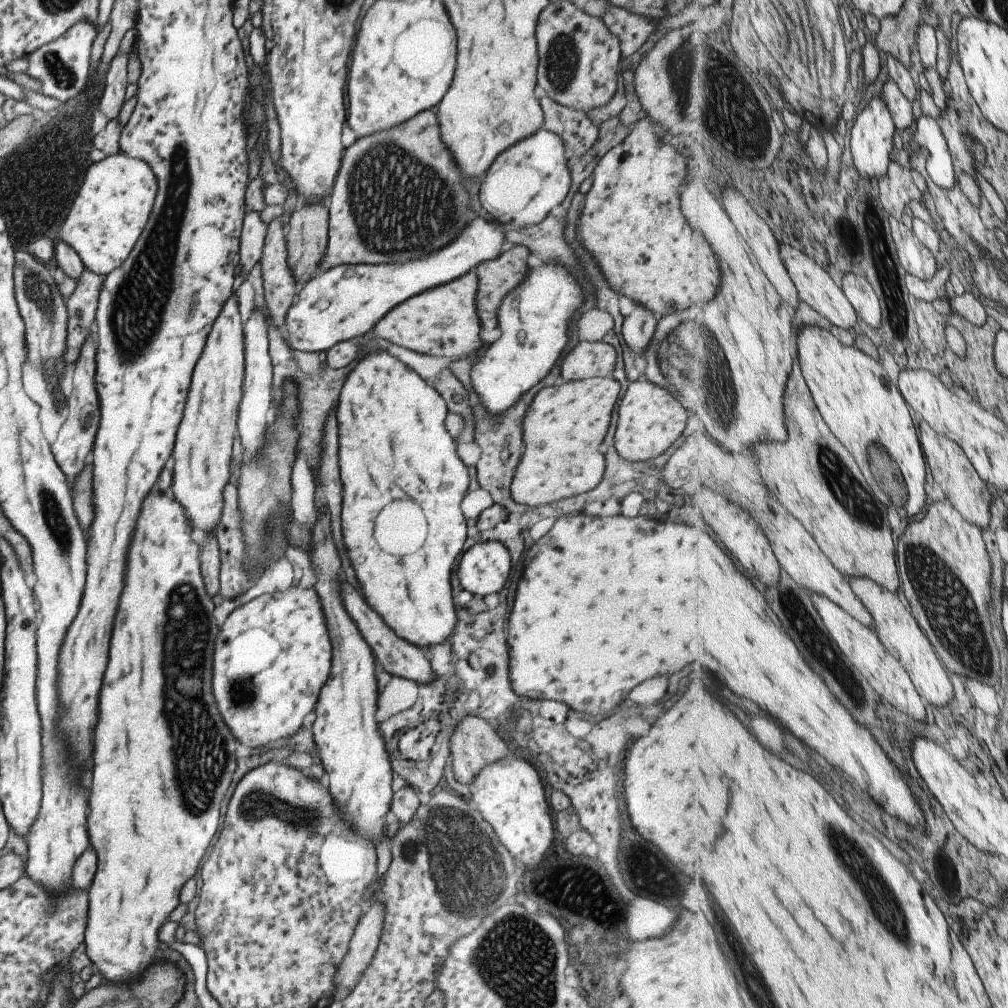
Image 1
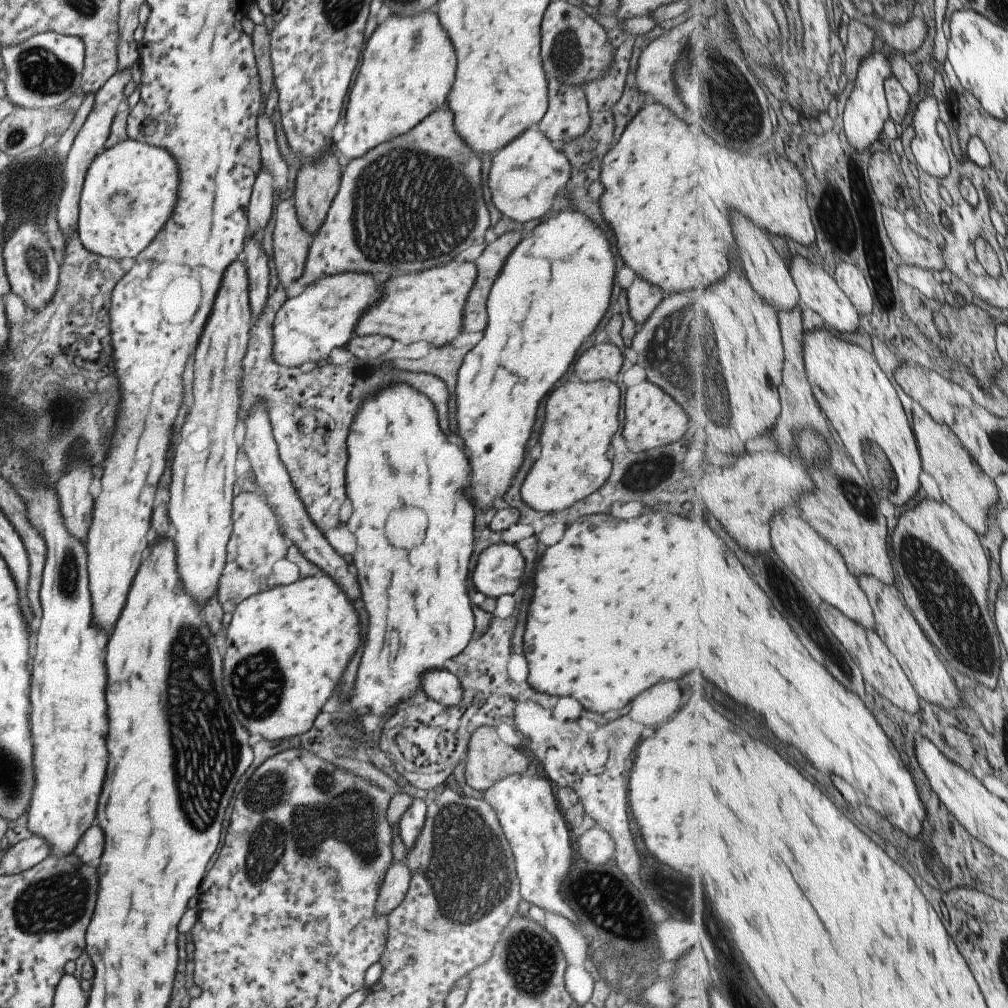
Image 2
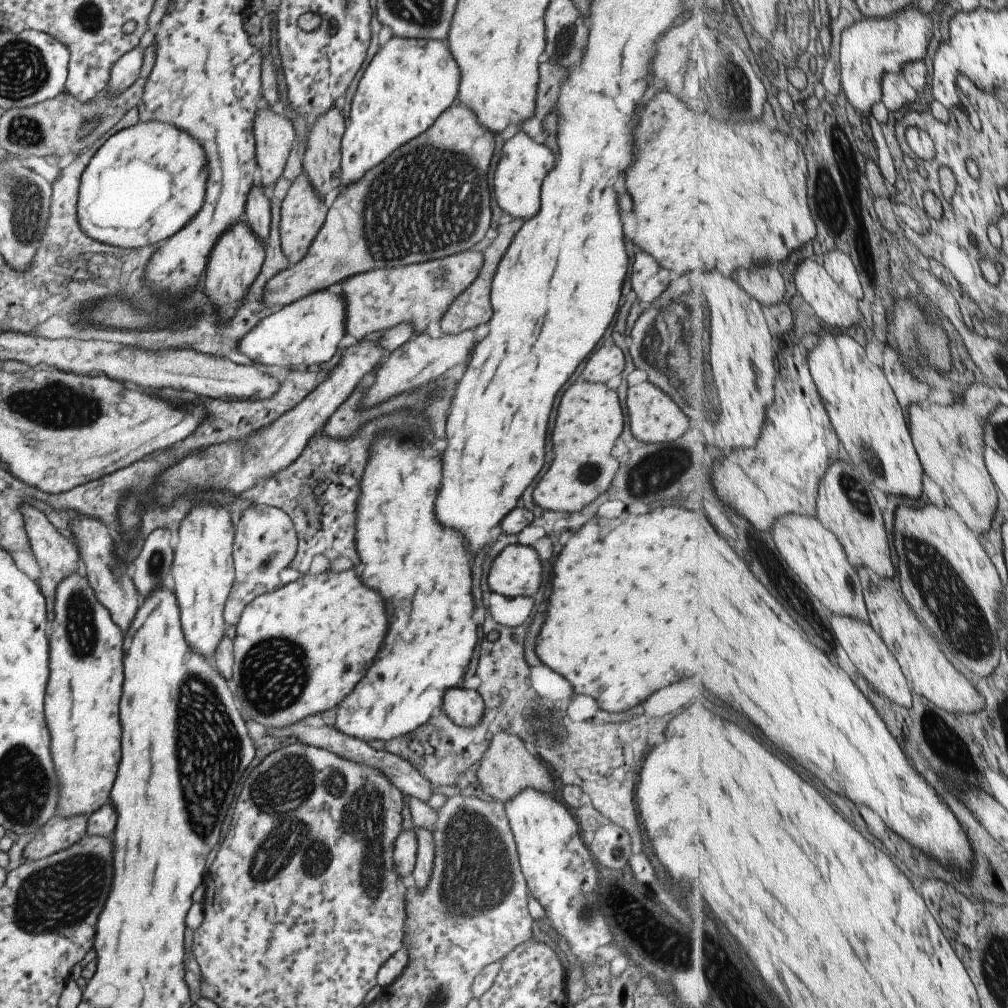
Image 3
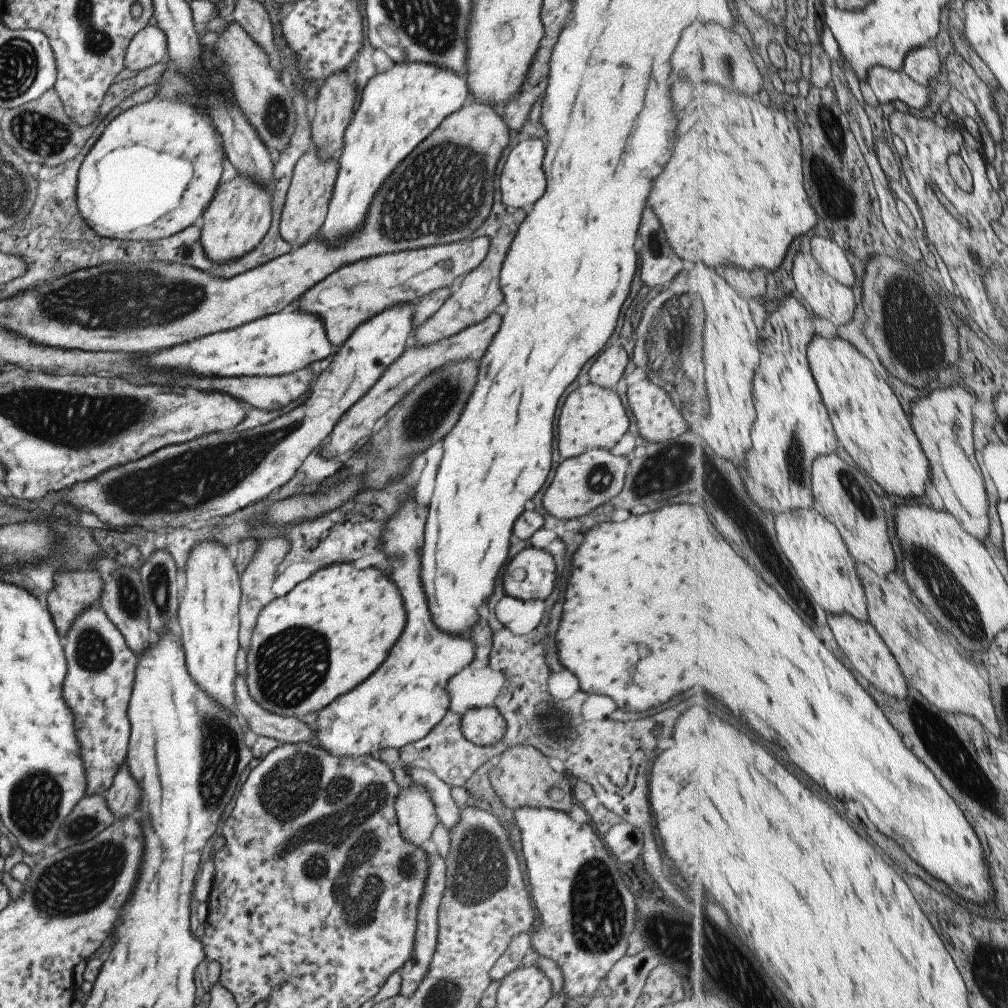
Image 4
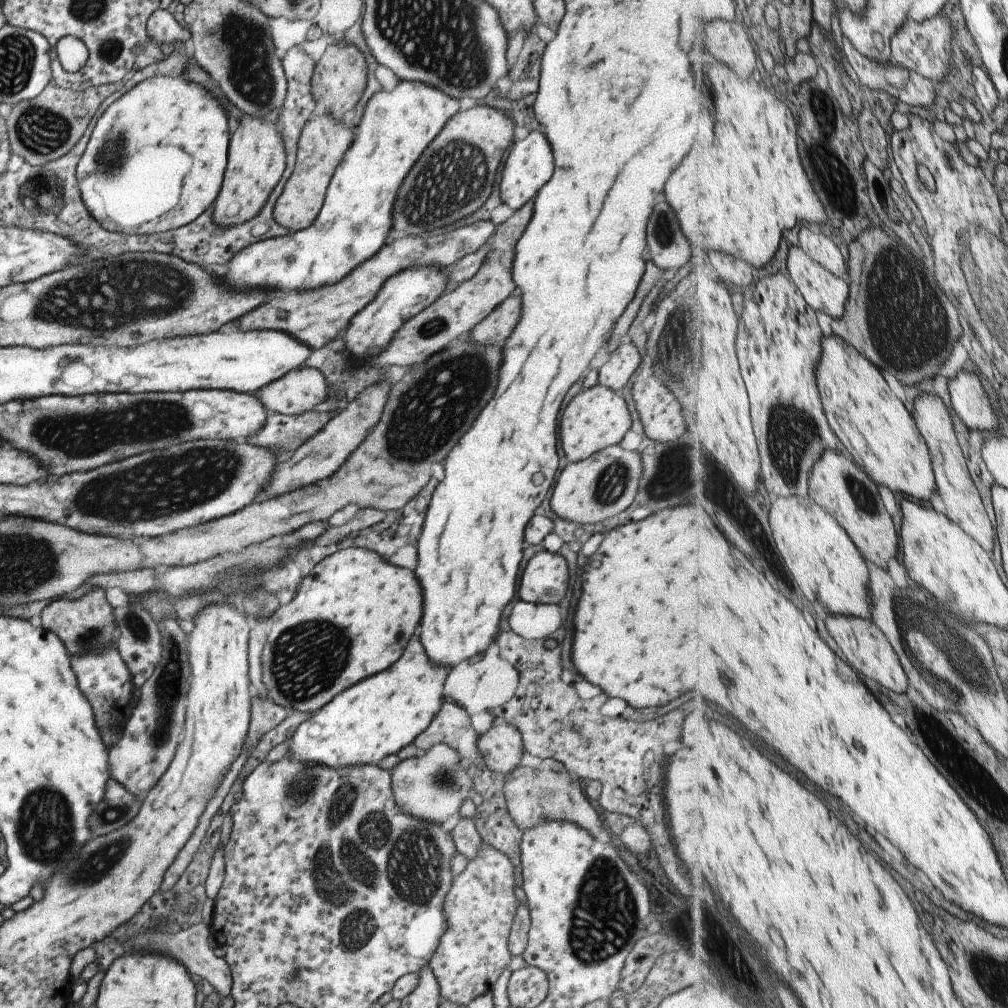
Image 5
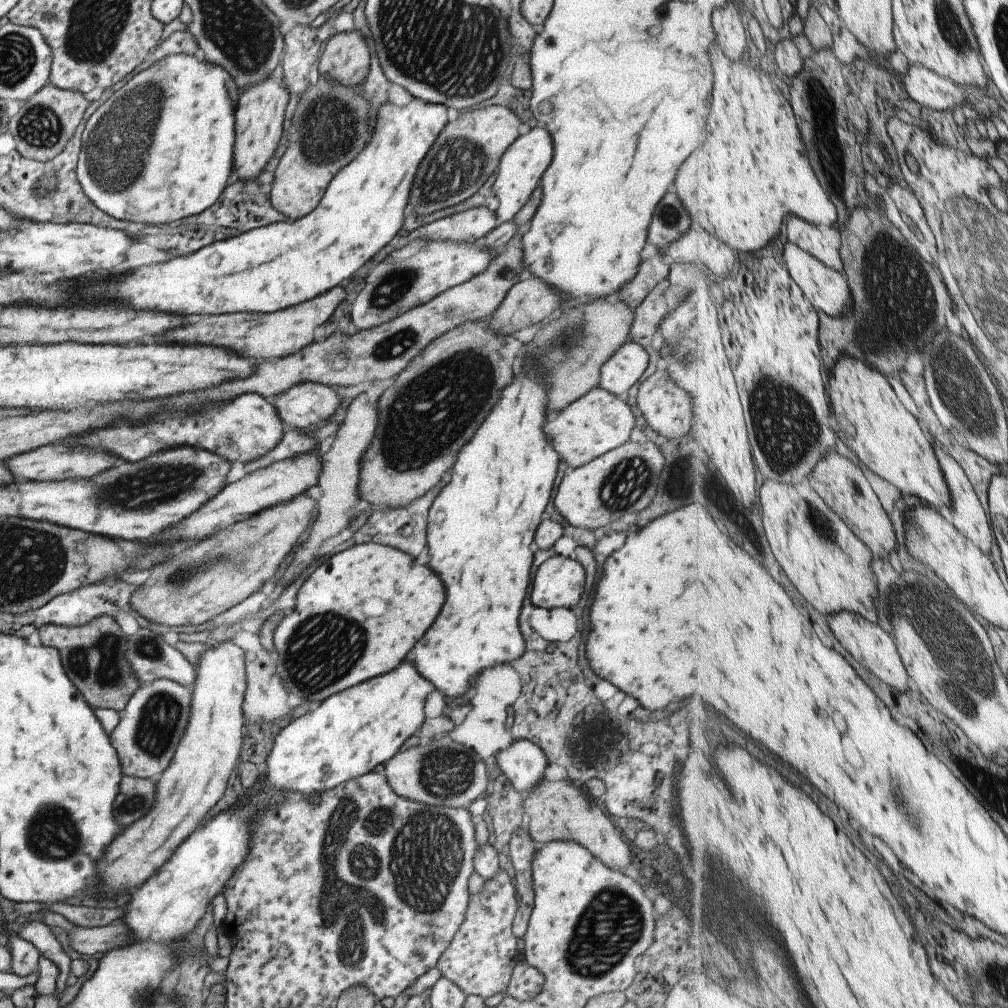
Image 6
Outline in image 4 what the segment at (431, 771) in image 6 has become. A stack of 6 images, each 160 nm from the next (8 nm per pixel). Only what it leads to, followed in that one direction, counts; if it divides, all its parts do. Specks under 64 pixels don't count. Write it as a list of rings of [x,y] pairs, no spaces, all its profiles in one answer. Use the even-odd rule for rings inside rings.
[[[416,783],[410,785],[407,790],[398,791],[393,808],[400,835],[409,844],[419,847],[431,836],[431,831],[439,820],[426,790]]]

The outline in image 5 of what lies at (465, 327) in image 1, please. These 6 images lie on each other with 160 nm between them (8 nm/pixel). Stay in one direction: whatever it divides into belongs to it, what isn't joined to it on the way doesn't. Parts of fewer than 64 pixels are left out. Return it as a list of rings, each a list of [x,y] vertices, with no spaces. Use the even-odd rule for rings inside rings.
[[[489,220],[477,221],[476,223],[464,226],[458,230],[446,230],[440,234],[429,234],[426,237],[406,236],[399,246],[399,242],[391,242],[381,246],[377,254],[373,254],[369,260],[353,268],[353,274],[349,272],[343,276],[337,286],[325,286],[325,288],[315,288],[307,292],[281,292],[277,291],[277,296],[273,294],[263,303],[258,305],[257,310],[243,315],[237,320],[240,329],[259,330],[273,329],[283,331],[299,339],[312,350],[321,348],[329,340],[333,340],[341,330],[348,328],[348,324],[353,315],[361,311],[369,304],[380,291],[388,279],[398,275],[405,269],[416,269],[419,267],[436,267],[444,269],[455,263],[465,255],[473,254],[483,244],[487,244],[495,226]]]

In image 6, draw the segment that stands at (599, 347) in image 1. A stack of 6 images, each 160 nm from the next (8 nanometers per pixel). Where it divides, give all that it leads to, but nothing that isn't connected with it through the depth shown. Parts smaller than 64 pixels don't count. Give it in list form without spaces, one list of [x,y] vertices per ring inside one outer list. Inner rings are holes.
[[[635,341],[623,343],[601,365],[598,386],[611,394],[620,396],[639,380],[647,368],[647,353]]]

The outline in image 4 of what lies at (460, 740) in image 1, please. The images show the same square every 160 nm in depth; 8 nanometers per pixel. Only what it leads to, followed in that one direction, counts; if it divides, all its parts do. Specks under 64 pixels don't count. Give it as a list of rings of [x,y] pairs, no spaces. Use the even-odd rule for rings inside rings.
[[[531,745],[502,747],[492,761],[488,781],[499,800],[511,810],[522,806],[548,808],[566,812],[573,804],[567,778],[549,767],[547,757]]]

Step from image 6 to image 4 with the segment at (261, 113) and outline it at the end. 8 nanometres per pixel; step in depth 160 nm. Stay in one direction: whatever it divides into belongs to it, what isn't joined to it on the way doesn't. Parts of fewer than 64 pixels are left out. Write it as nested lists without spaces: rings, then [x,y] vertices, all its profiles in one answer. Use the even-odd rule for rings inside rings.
[[[241,175],[218,188],[202,214],[200,245],[206,259],[226,265],[243,258],[261,242],[270,225],[270,190]]]

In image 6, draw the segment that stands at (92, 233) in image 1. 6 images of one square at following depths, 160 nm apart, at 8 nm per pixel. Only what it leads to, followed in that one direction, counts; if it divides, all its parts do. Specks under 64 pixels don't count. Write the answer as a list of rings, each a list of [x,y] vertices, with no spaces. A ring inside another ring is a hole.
[[[174,54],[159,59],[145,70],[134,74],[121,88],[115,90],[85,121],[82,135],[80,136],[81,144],[76,162],[76,177],[81,190],[90,203],[114,219],[141,222],[144,225],[165,224],[165,222],[173,222],[180,218],[187,219],[209,208],[217,200],[221,192],[223,192],[225,185],[231,181],[233,172],[234,113],[231,110],[231,106],[229,106],[227,82],[231,82],[231,77],[219,66],[207,64],[203,60],[196,60],[189,55]]]

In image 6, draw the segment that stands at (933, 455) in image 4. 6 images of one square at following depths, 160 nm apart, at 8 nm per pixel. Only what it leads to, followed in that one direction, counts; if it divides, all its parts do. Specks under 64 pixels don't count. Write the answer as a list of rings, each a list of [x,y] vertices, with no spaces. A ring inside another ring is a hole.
[[[937,446],[937,456],[944,469],[952,496],[952,523],[986,554],[993,546],[994,530],[989,524],[985,507],[981,504],[971,479],[954,456]]]

